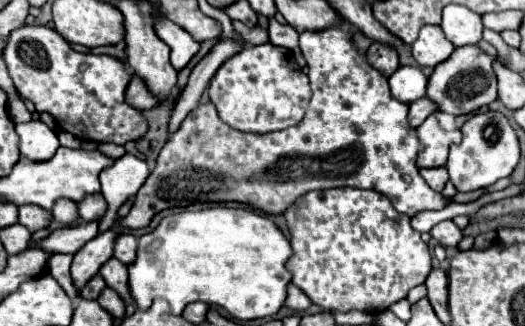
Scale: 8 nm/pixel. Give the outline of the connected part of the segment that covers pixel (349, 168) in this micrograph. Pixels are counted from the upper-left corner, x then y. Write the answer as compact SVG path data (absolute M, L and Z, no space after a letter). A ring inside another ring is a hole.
M346 20L340 26L300 34L300 50L310 68L308 78L312 86L312 100L304 118L294 128L266 134L238 132L218 118L214 104L202 104L192 110L192 114L186 116L182 126L160 150L156 168L138 190L134 206L122 220L122 226L144 228L156 212L174 206L188 206L194 202L242 202L266 214L282 214L298 196L310 190L340 186L372 188L388 196L394 208L408 216L414 216L422 210L446 208L450 200L442 192L432 192L432 188L418 174L416 159L422 147L416 130L406 122L408 104L400 104L390 96L386 78L356 52L350 38L350 22Z

